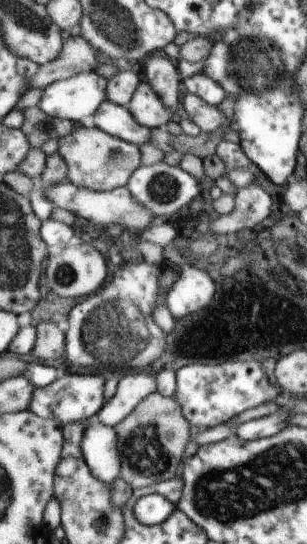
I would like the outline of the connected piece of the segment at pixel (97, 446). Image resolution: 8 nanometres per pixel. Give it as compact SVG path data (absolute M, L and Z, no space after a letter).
M95 420L82 437L82 449L92 473L100 481L110 484L120 478L122 458L114 427Z

